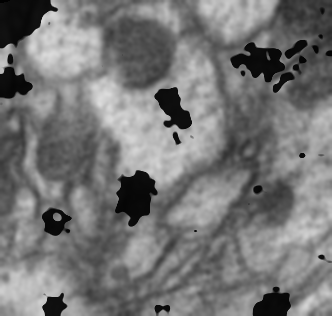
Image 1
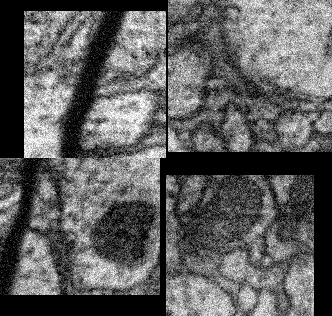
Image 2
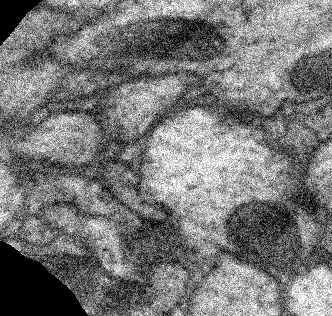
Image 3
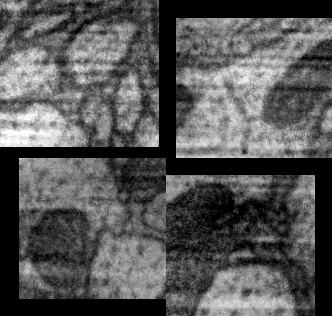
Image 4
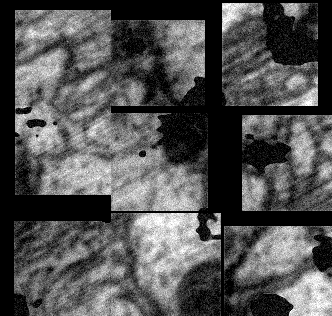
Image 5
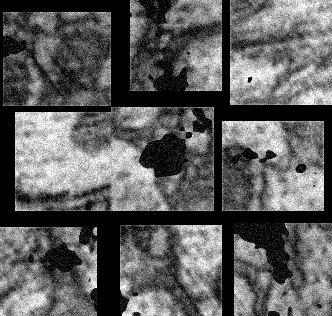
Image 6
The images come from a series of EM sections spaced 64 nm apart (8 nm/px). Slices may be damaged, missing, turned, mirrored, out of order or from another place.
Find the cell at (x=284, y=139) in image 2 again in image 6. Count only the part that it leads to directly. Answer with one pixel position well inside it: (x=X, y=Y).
(x=43, y=19)

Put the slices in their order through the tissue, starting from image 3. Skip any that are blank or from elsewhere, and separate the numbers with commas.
3, 4, 5, 1, 6, 2

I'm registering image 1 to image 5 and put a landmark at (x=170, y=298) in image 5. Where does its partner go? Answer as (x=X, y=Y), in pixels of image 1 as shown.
(x=176, y=50)

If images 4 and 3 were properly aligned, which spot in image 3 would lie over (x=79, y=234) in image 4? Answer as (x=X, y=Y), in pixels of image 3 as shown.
(x=246, y=237)

